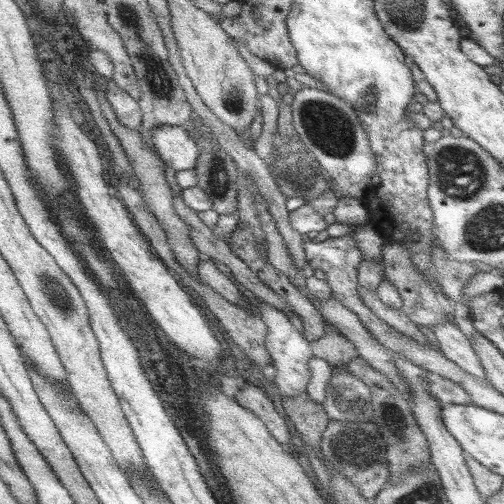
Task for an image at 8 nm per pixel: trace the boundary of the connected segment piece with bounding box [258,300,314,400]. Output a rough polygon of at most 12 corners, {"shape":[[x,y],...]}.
{"shape":[[259,300],[282,400],[306,390],[314,348],[281,310]]}

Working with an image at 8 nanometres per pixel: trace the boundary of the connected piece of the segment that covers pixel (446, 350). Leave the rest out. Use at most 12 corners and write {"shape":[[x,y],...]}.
{"shape":[[451,321],[433,328],[439,351],[486,379],[471,341]]}

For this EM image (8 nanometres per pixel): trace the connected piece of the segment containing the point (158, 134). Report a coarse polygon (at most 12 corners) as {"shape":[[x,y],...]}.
{"shape":[[185,126],[152,130],[157,156],[174,170],[194,169],[198,145]]}

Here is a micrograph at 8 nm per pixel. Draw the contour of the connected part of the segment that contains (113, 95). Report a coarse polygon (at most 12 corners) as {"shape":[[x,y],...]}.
{"shape":[[112,78],[105,95],[122,126],[136,130],[143,113],[139,101]]}

